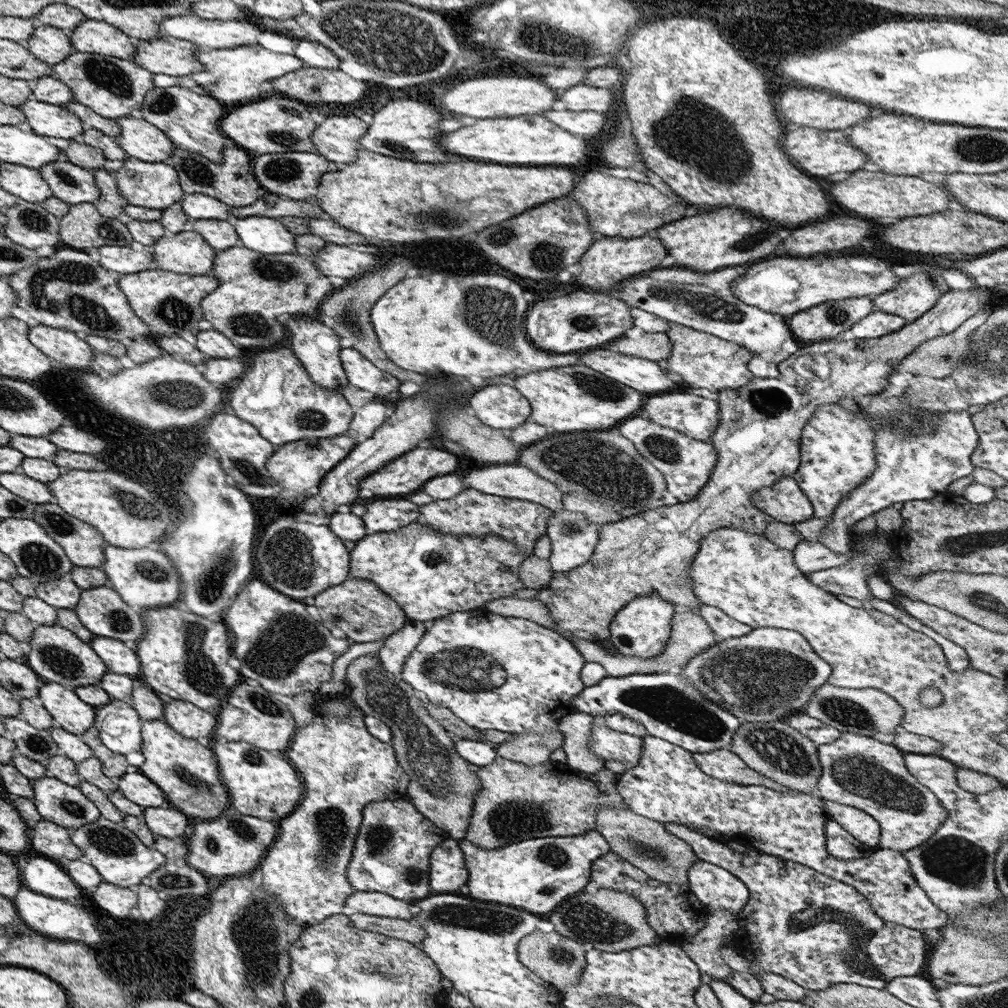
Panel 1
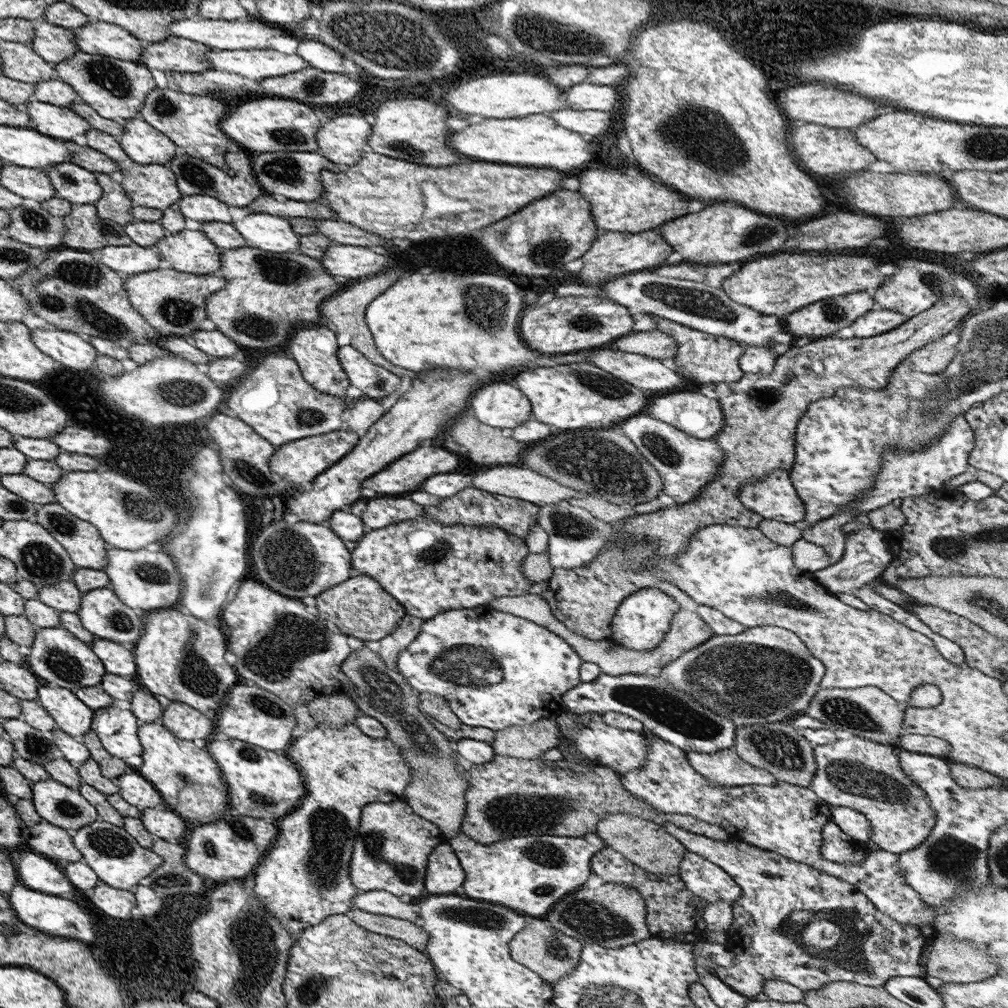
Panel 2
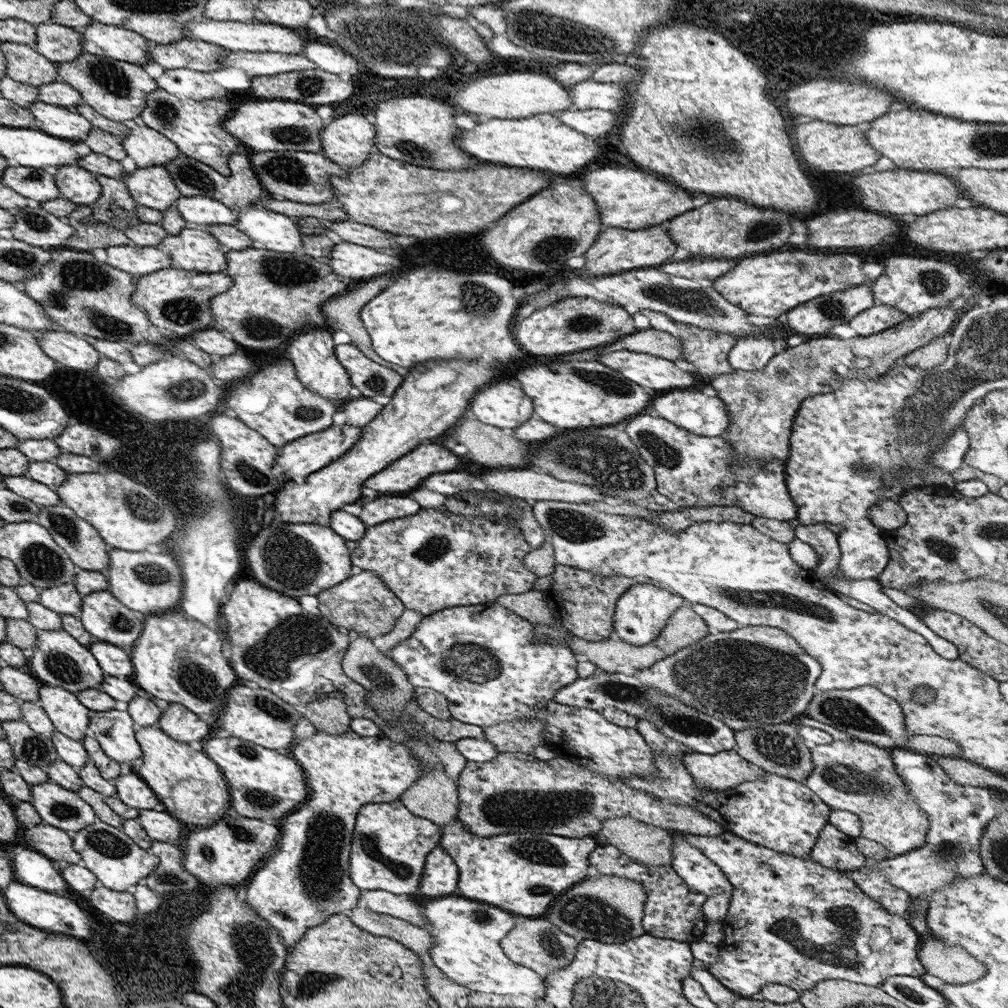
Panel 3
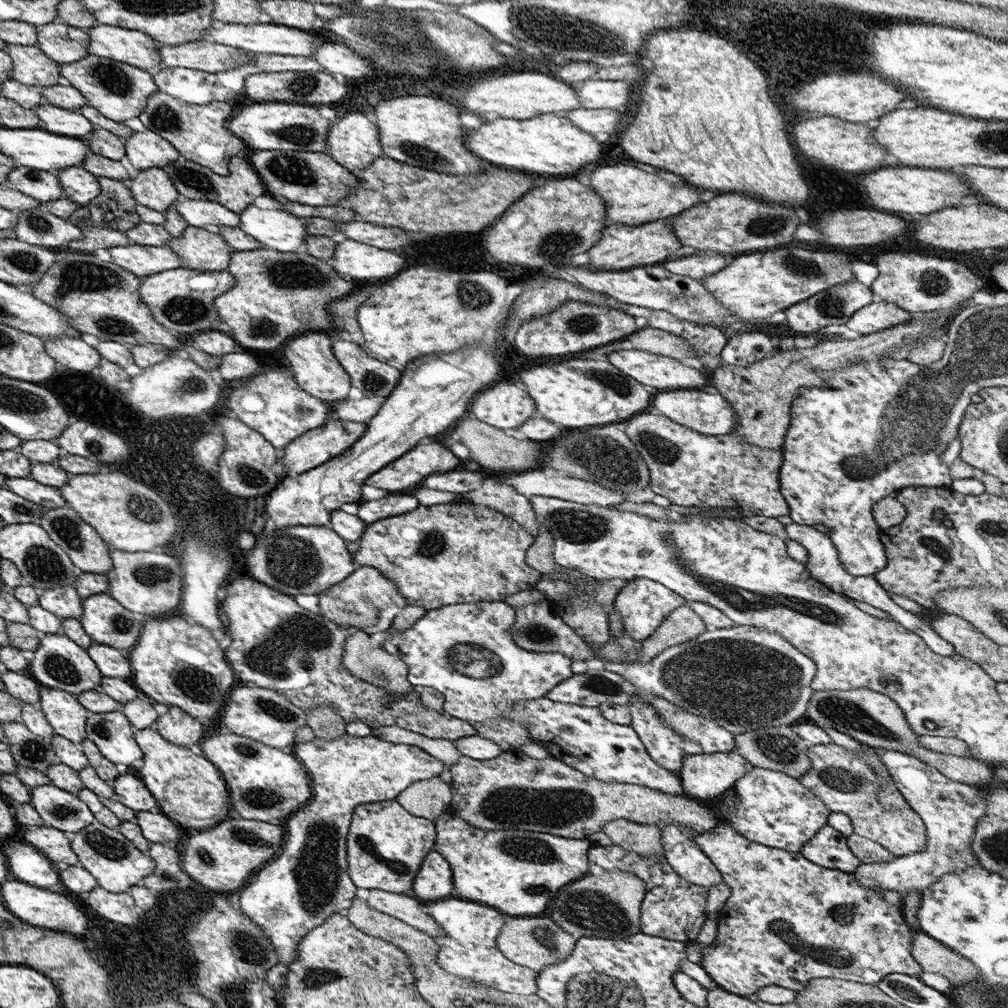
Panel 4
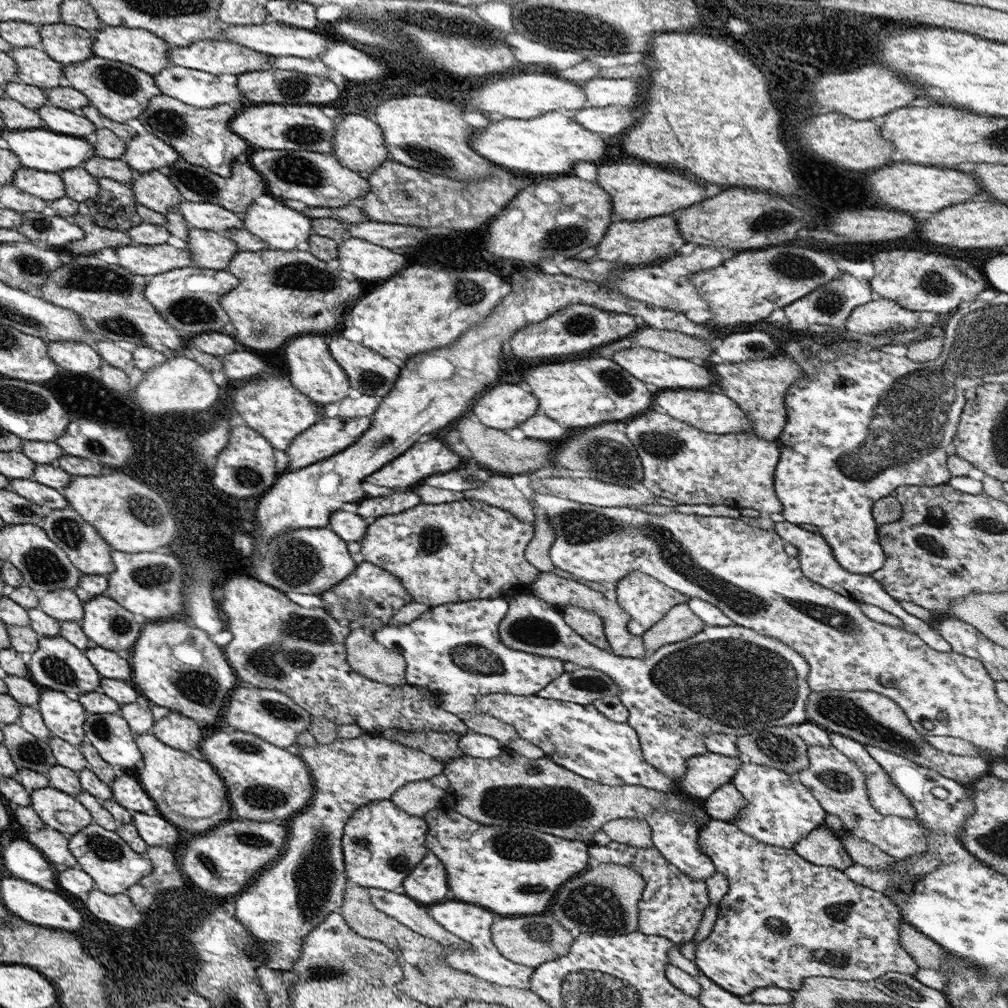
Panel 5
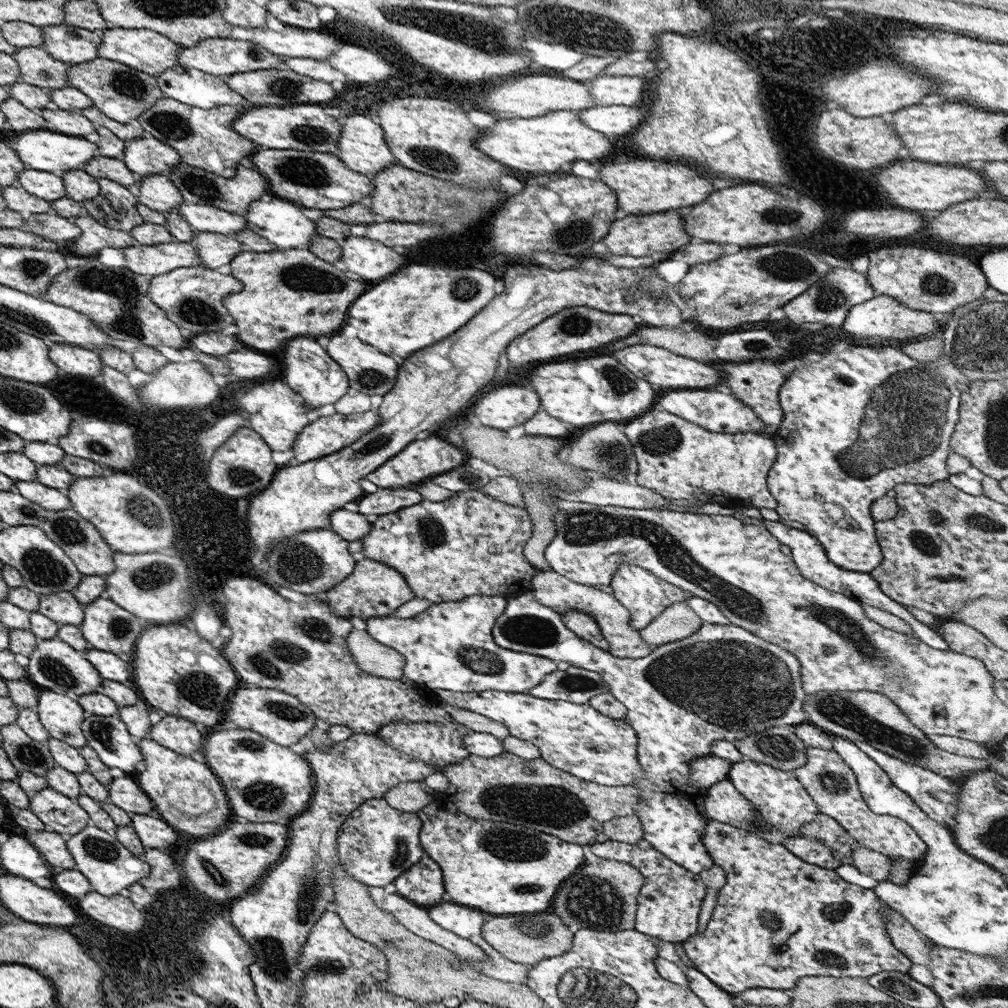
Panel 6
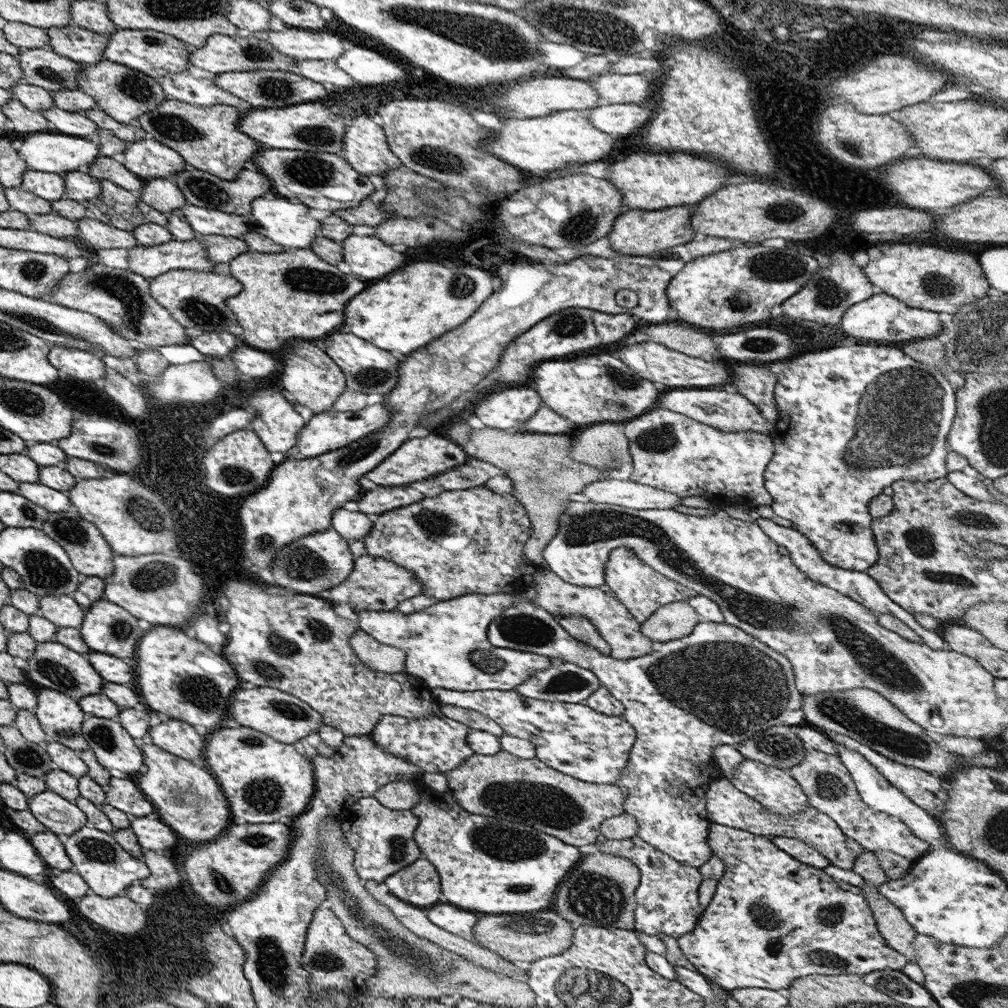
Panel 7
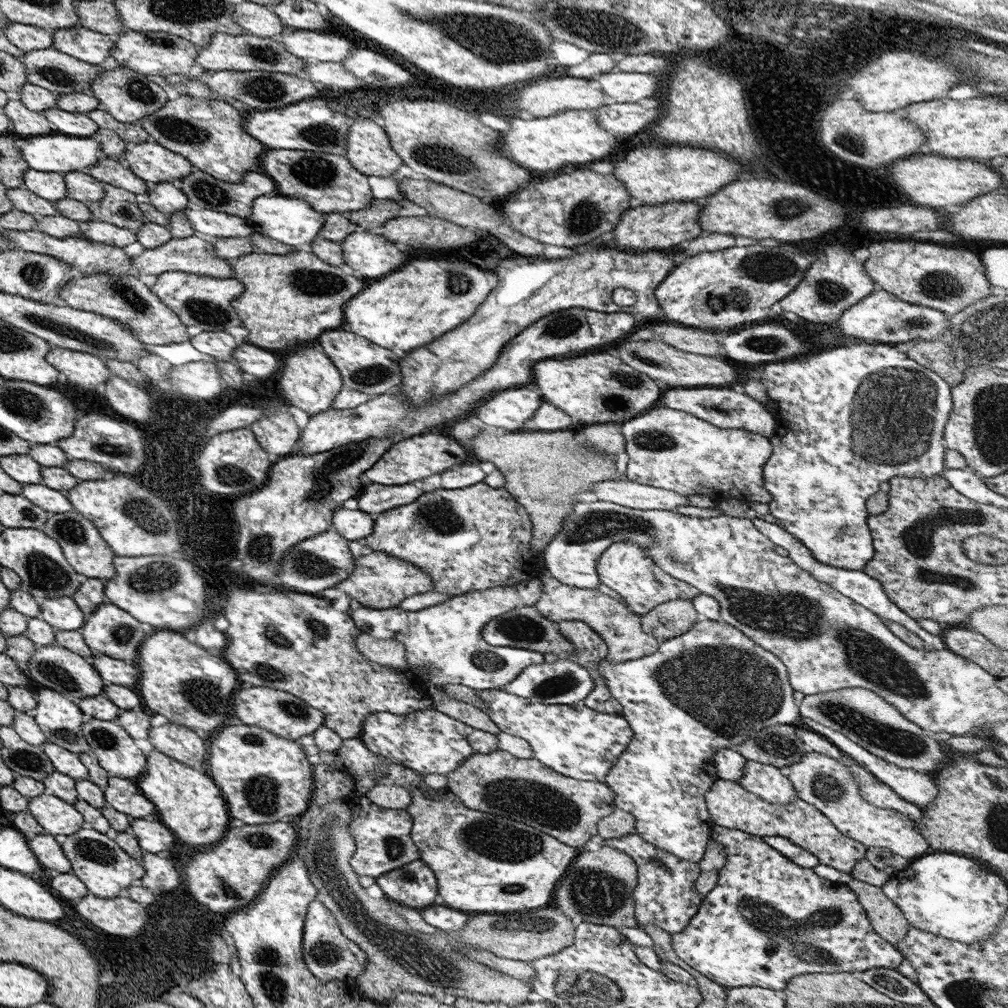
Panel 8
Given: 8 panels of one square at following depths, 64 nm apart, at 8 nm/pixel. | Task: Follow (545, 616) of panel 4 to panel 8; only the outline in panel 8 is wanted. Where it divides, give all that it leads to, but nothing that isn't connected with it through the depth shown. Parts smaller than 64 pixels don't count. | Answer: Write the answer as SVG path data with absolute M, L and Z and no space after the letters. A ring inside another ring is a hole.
M531 604L521 606L517 610L507 610L501 616L492 618L481 627L480 635L487 644L493 646L517 647L532 650L539 654L552 652L559 658L562 658L565 654L565 658L577 659L572 644L558 633L557 623L541 616L534 605ZM700 618L693 623L687 632L682 635L665 639L655 652L635 660L625 660L613 664L602 659L596 664L596 668L589 672L591 677L601 677L607 685L611 696L622 706L619 714L628 722L631 728L631 740L625 749L619 754L616 763L606 772L602 783L612 790L614 794L613 804L615 808L624 810L634 818L635 834L638 834L645 842L669 852L673 856L697 864L703 856L706 842L710 838L711 822L706 804L704 801L705 791L718 779L712 756L720 748L736 750L743 741L746 741L751 734L767 728L774 724L797 725L798 706L792 699L792 688L787 680L786 668L777 656L767 650L763 650L750 638L747 638L739 629L733 628L730 624L719 621L712 621Z

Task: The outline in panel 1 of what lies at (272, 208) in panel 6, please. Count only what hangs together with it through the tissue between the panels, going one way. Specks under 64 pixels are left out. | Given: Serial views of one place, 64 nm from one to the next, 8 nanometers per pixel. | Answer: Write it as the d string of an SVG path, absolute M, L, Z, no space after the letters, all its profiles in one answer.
M246 216L232 224L239 237L239 246L261 254L287 254L294 250L291 234L279 218Z

